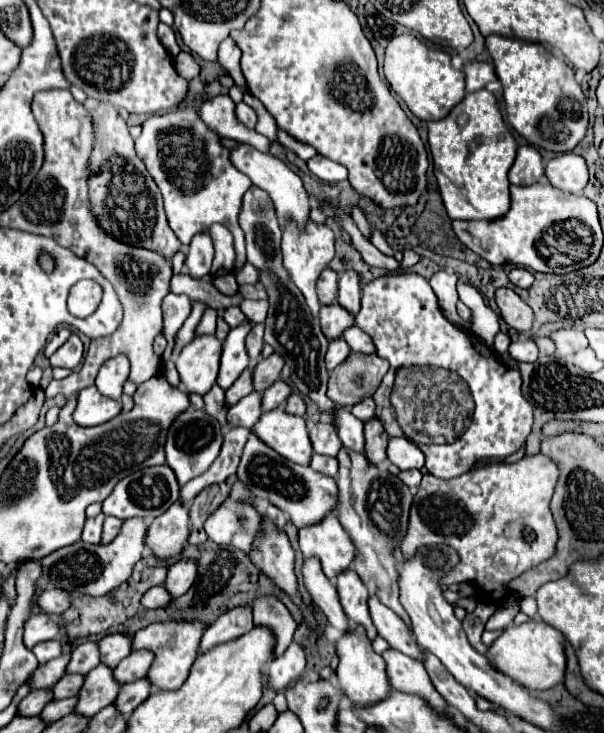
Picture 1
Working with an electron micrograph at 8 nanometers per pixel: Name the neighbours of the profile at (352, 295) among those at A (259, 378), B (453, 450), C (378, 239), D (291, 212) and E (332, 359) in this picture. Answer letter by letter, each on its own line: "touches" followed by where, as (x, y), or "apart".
A: apart
B: touches (359, 299)
C: apart
D: apart
E: apart

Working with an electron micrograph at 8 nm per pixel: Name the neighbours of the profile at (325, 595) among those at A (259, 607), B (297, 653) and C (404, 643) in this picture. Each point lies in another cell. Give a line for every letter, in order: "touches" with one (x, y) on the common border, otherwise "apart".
A: apart
B: apart
C: apart

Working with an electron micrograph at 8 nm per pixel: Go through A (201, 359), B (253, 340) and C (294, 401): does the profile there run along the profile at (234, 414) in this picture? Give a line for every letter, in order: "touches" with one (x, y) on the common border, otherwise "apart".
A: apart
B: apart
C: apart

